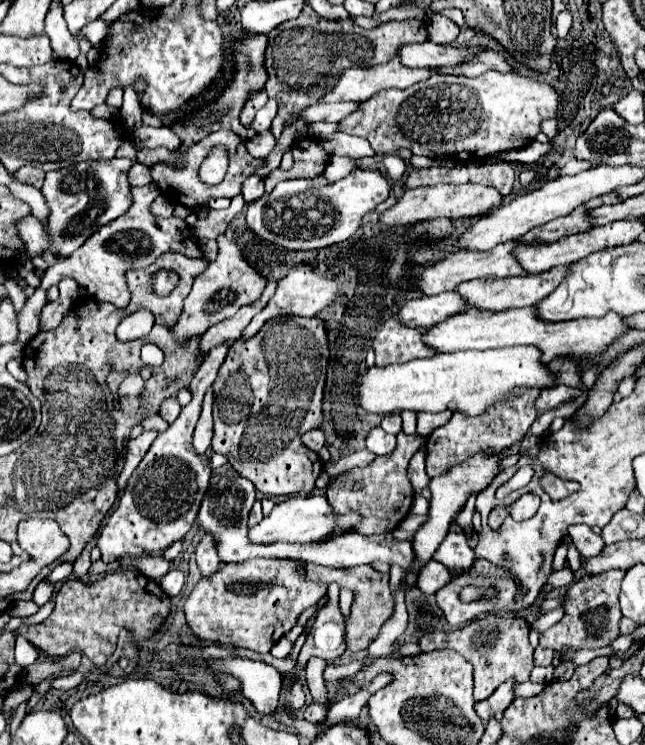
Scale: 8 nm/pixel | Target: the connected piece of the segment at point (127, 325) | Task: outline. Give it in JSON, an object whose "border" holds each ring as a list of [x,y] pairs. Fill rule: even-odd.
{"border":[[[138,309],[120,321],[120,325],[116,327],[116,335],[120,341],[134,341],[146,337],[152,327],[154,327],[154,315],[146,309]]]}

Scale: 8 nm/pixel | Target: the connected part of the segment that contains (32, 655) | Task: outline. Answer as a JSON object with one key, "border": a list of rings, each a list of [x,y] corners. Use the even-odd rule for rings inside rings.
{"border":[[[16,635],[15,647],[16,663],[18,663],[18,665],[20,665],[20,661],[36,661],[38,649],[32,647],[32,643],[28,643],[24,637]]]}

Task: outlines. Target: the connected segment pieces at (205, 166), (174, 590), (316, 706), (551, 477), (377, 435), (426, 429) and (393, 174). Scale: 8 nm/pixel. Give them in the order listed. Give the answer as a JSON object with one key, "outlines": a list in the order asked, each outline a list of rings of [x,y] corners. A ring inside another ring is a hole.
{"outlines":[[[[214,147],[200,167],[200,179],[204,179],[204,183],[208,185],[220,183],[220,179],[224,179],[226,167],[228,167],[228,159],[224,147]]],[[[172,569],[170,573],[166,573],[162,577],[162,583],[160,583],[160,587],[164,589],[164,593],[170,595],[170,597],[176,597],[180,593],[182,585],[184,585],[184,573],[178,571],[178,569]]],[[[312,701],[304,709],[304,719],[306,721],[312,721],[312,723],[320,723],[326,717],[326,711],[328,711],[328,705],[322,705],[322,703]]],[[[546,471],[542,477],[540,477],[540,485],[542,489],[552,497],[552,499],[564,499],[568,495],[572,495],[574,491],[578,491],[580,485],[576,485],[576,481],[566,481],[566,479],[560,479],[558,475]]],[[[372,427],[366,437],[366,447],[374,455],[388,455],[396,447],[396,437],[382,431],[382,427]]],[[[440,411],[440,413],[418,413],[418,433],[420,435],[430,435],[436,427],[448,423],[450,411]]],[[[384,155],[382,165],[384,165],[384,171],[386,171],[386,177],[392,179],[392,181],[398,181],[406,171],[406,161],[398,155]]]]}

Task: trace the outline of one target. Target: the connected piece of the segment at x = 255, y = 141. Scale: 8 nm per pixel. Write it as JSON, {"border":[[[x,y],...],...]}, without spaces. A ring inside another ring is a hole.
{"border":[[[268,129],[268,131],[262,131],[260,135],[248,139],[246,147],[248,147],[250,155],[254,155],[254,157],[268,157],[268,153],[276,147],[276,139]]]}

